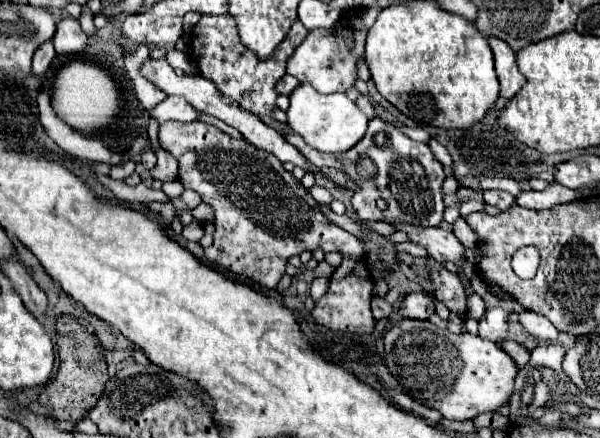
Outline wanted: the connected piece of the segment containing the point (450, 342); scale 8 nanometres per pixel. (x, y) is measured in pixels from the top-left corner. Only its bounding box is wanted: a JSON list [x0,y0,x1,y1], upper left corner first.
[382,318,518,420]

